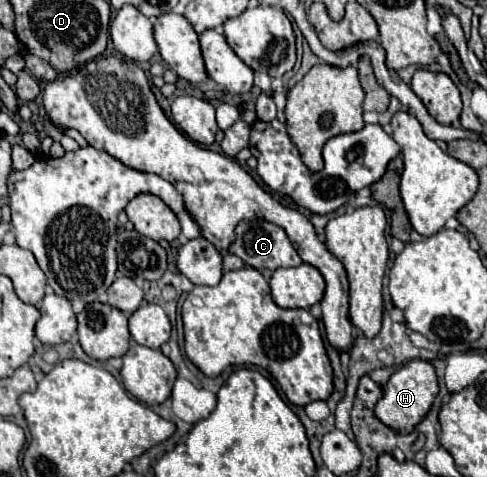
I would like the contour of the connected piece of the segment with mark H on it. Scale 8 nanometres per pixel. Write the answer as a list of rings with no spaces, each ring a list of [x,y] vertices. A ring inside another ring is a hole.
[[[412,360],[390,376],[384,388],[384,396],[374,406],[374,414],[388,428],[400,434],[410,434],[416,428],[416,424],[424,420],[436,396],[438,396],[438,378],[436,378],[432,364],[426,360]]]

